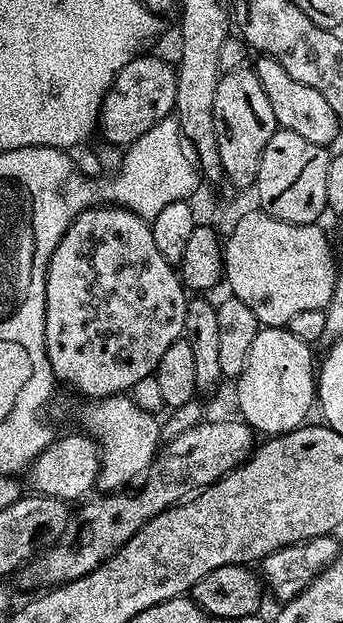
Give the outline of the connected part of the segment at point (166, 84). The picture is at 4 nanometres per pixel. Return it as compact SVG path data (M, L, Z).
M146 54L129 60L129 64L125 64L125 68L117 72L99 113L98 133L103 133L105 141L112 142L120 148L130 146L132 142L145 136L149 128L153 128L161 120L172 117L175 108L176 67L163 58L154 58L153 55Z

